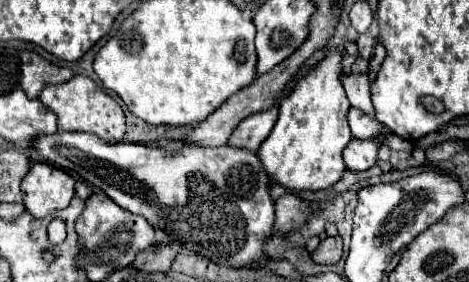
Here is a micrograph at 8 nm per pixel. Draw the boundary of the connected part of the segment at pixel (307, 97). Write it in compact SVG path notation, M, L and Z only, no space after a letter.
M326 47L324 59L302 75L280 101L278 121L270 137L258 149L258 157L272 183L290 189L326 189L340 181L346 169L342 151L352 139L346 121L350 103L344 93L342 77L342 53L334 47Z

